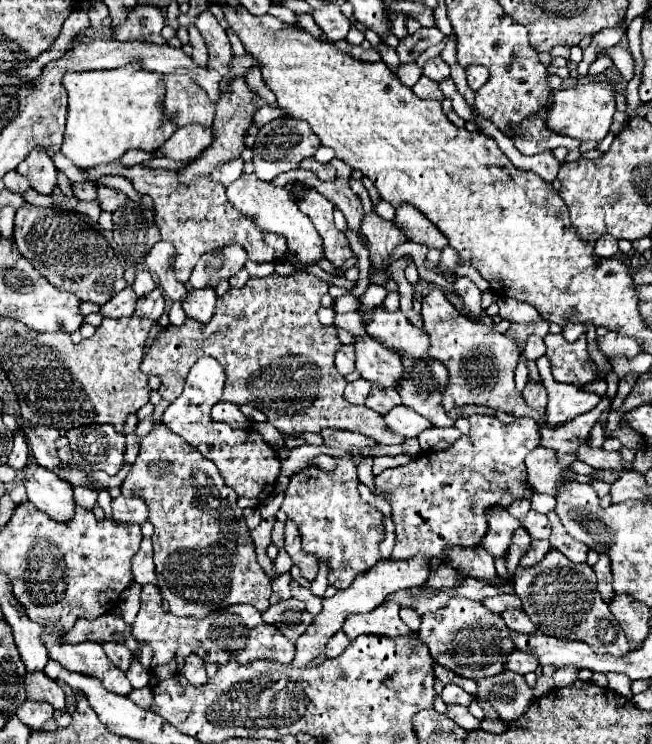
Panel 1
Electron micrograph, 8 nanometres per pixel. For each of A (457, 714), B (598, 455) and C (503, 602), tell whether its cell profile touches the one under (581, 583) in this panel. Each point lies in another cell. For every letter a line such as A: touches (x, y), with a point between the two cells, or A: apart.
A: apart
B: apart
C: touches (519, 598)

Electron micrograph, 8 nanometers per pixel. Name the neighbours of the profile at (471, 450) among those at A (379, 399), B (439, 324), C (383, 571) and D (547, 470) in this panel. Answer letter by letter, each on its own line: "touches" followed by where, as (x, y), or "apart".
A: apart
B: touches (530, 418)
C: touches (416, 554)
D: touches (526, 468)

